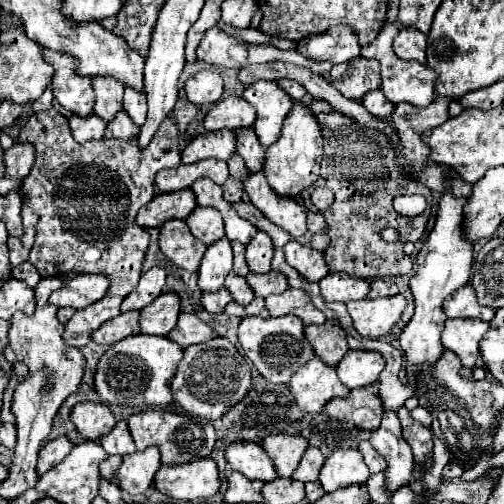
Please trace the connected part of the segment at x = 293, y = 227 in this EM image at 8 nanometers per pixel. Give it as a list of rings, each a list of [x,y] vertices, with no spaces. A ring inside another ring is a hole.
[[[247,171],[247,177],[243,181],[245,193],[249,201],[263,211],[263,215],[283,227],[293,239],[301,239],[307,233],[305,227],[305,209],[299,205],[297,199],[287,199],[285,195],[275,195],[271,191],[263,171],[251,173]]]

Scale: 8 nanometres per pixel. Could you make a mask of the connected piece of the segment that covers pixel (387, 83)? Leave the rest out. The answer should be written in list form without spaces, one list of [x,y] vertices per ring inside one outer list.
[[[385,23],[383,25],[383,31],[377,35],[375,43],[369,43],[367,47],[361,49],[361,55],[365,57],[377,57],[379,63],[381,63],[381,91],[385,93],[385,97],[391,101],[391,103],[401,103],[401,101],[407,101],[407,103],[413,103],[417,107],[427,107],[433,103],[435,99],[435,81],[437,81],[437,75],[433,69],[421,65],[421,63],[403,63],[401,59],[395,59],[395,53],[391,51],[391,43],[395,39],[395,35],[399,33],[397,25],[395,23]]]

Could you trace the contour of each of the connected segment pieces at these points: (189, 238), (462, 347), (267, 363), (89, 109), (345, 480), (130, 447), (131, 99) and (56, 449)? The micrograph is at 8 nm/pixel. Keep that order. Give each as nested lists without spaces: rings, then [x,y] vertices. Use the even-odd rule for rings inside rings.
[[[171,219],[161,225],[159,247],[167,259],[187,271],[199,271],[203,253],[207,249],[205,243],[191,235],[187,223],[181,219]]]
[[[447,319],[441,341],[445,349],[459,355],[465,367],[473,367],[479,357],[479,341],[489,331],[489,323],[481,319]]]
[[[295,315],[269,317],[269,319],[247,317],[241,321],[237,335],[247,357],[255,363],[257,371],[271,383],[289,383],[291,375],[315,355],[313,347],[305,341],[303,321]]]
[[[43,49],[43,59],[55,69],[51,79],[55,99],[77,115],[85,117],[93,113],[95,93],[91,89],[91,79],[77,75],[77,59],[51,49]]]
[[[339,449],[329,455],[321,467],[319,483],[325,493],[331,493],[353,483],[363,483],[371,477],[369,467],[363,463],[363,457],[355,449]]]
[[[117,421],[117,425],[107,433],[99,437],[99,445],[109,453],[109,455],[131,455],[137,451],[131,433],[127,429],[125,421]]]
[[[125,85],[123,107],[125,107],[125,111],[129,113],[129,117],[133,119],[133,123],[137,127],[141,127],[145,123],[145,117],[147,117],[147,101],[145,101],[145,95],[143,93],[139,93],[133,87],[127,87]]]
[[[61,435],[61,437],[49,441],[47,445],[43,445],[41,451],[39,451],[39,463],[37,463],[39,475],[43,475],[43,473],[49,471],[51,467],[59,465],[59,463],[71,453],[71,447],[73,447],[73,443],[71,443],[71,439],[65,437],[65,435]]]

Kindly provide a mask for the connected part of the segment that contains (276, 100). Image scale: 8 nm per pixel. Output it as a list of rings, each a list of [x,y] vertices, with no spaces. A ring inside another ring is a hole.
[[[275,81],[251,83],[245,87],[243,97],[257,109],[253,129],[261,145],[269,147],[277,141],[283,127],[283,119],[293,107],[293,99]]]

